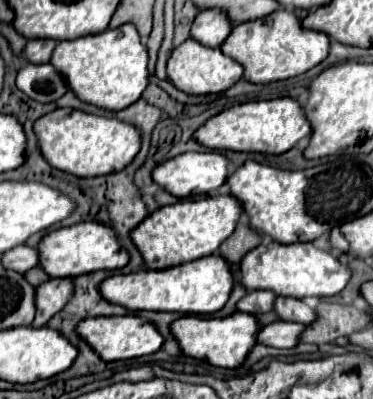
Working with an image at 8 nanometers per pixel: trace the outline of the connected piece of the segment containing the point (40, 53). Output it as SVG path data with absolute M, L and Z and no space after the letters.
M30 39L24 47L24 57L34 65L48 63L54 47L56 47L56 41L52 39Z

